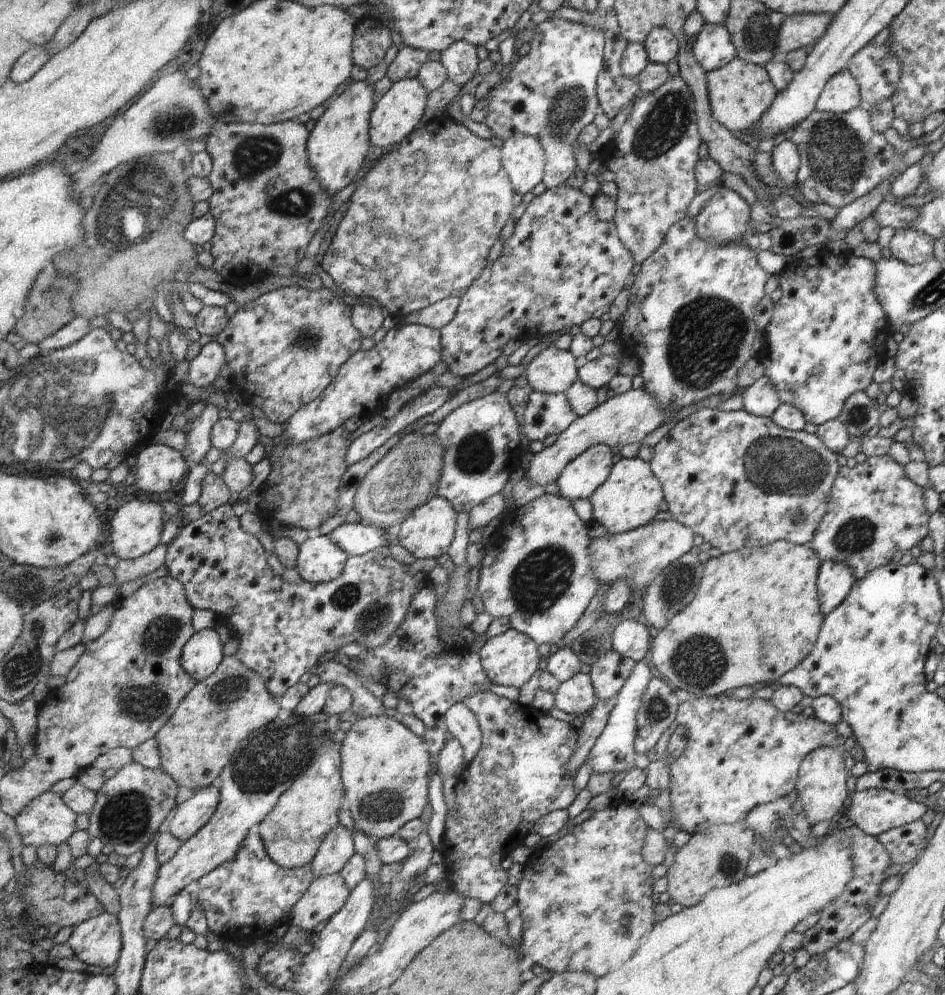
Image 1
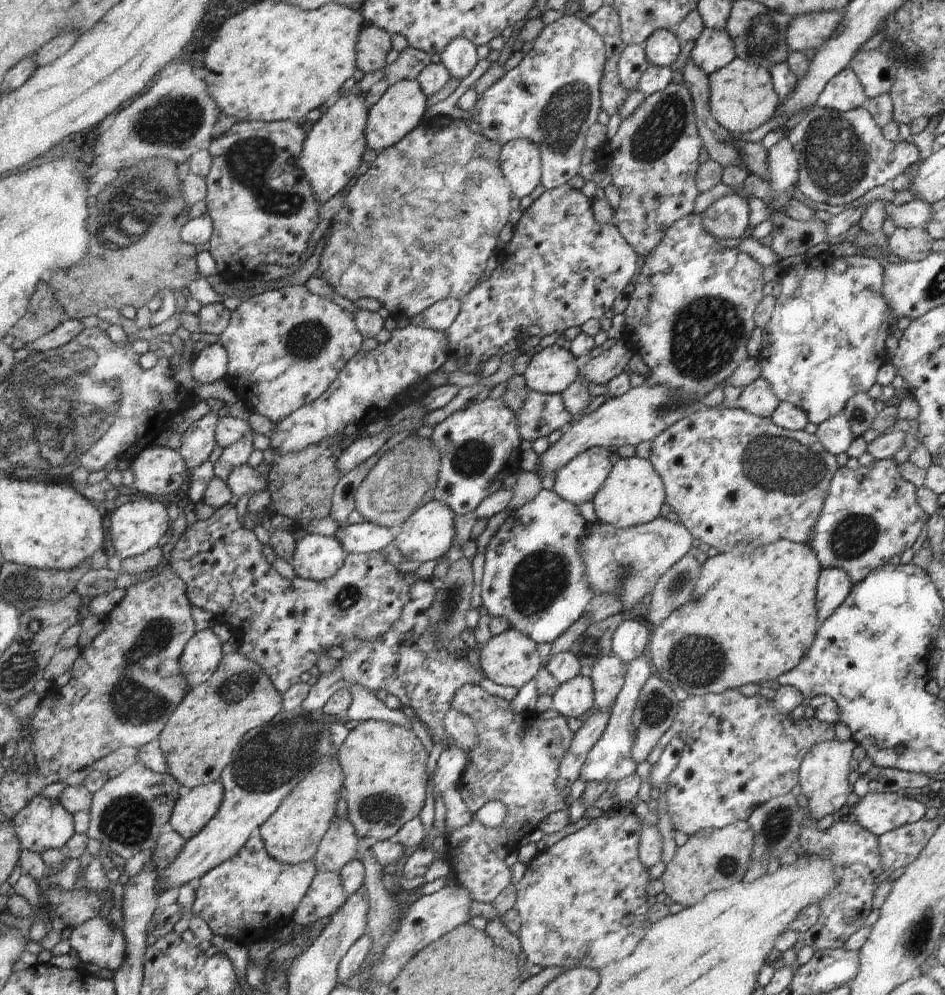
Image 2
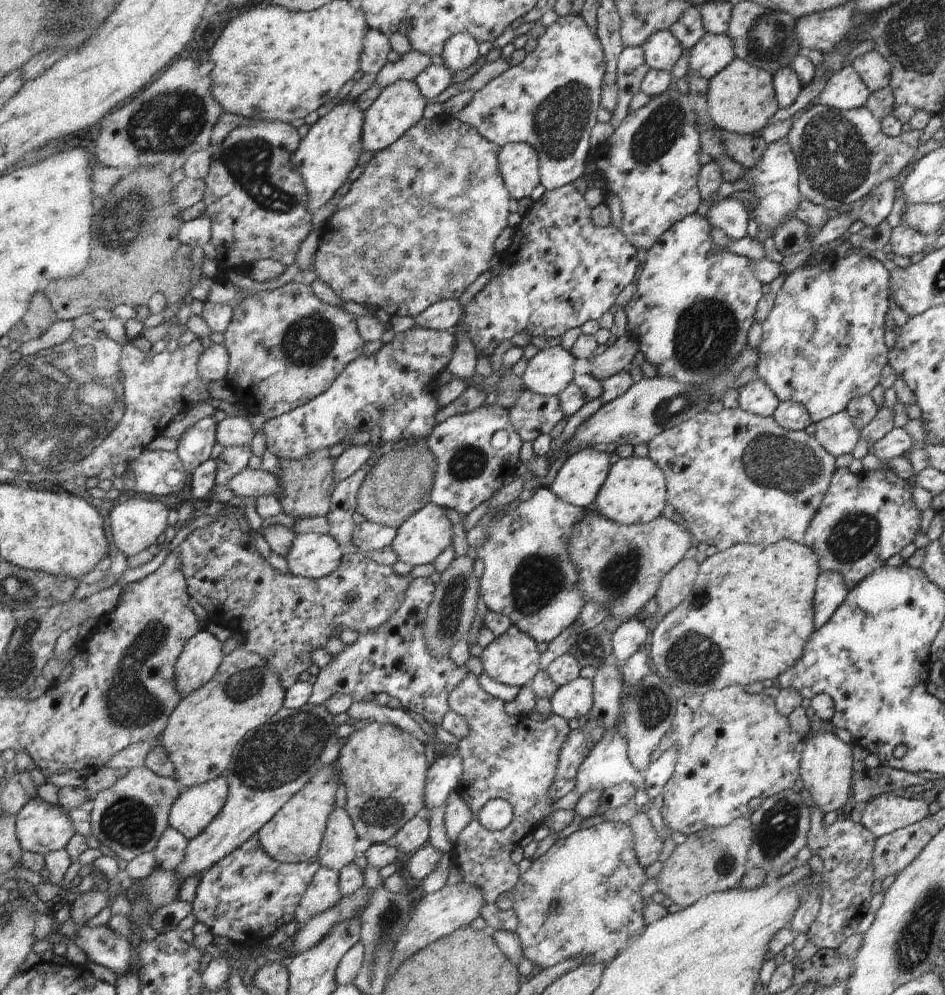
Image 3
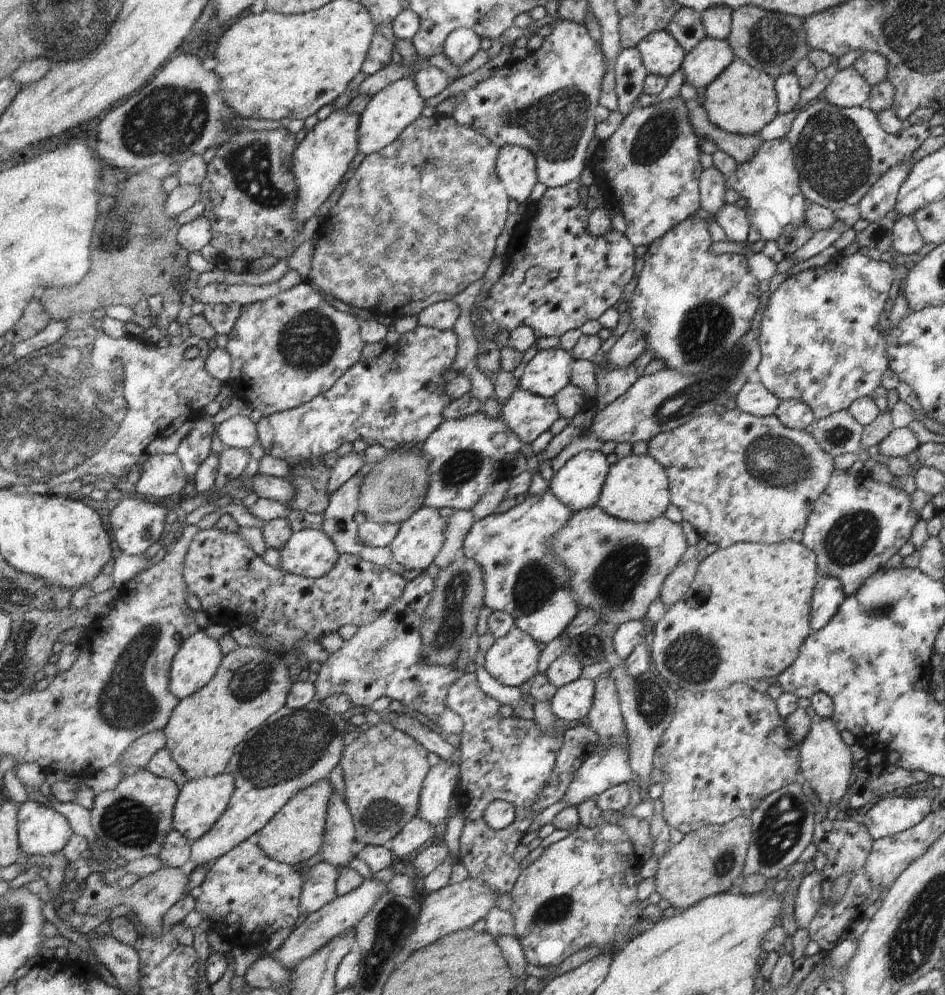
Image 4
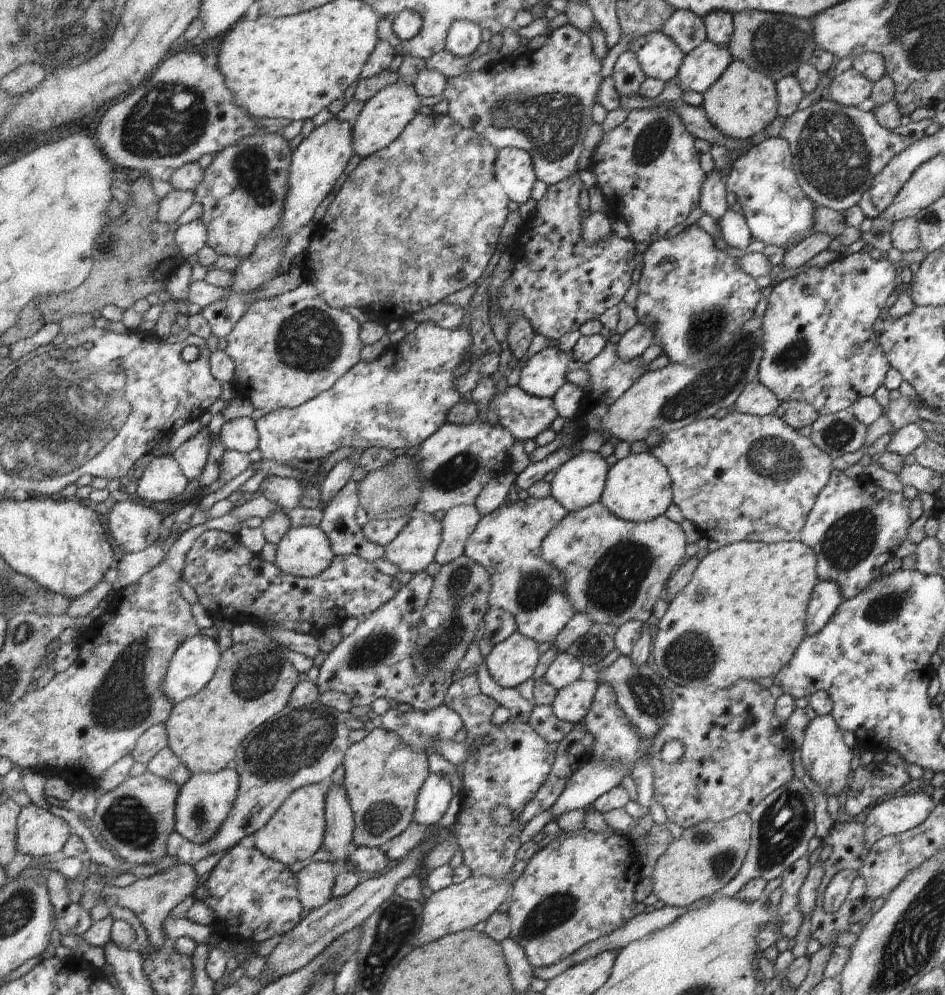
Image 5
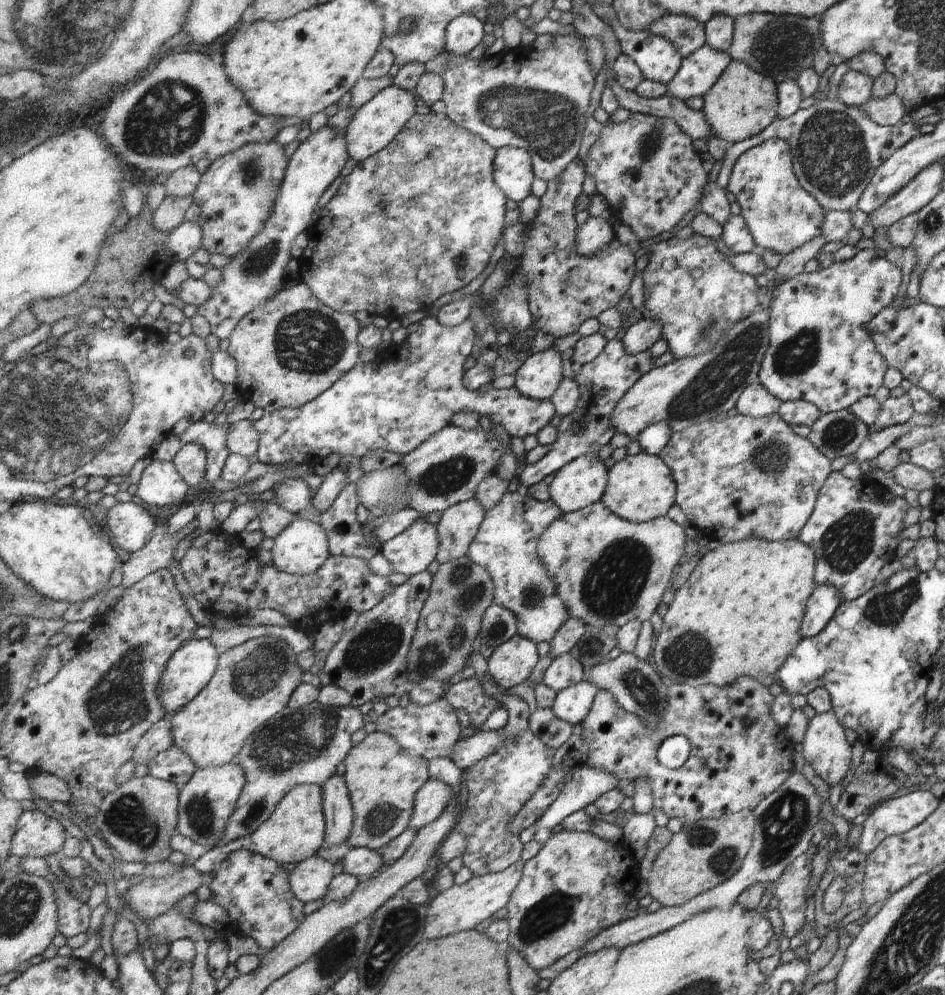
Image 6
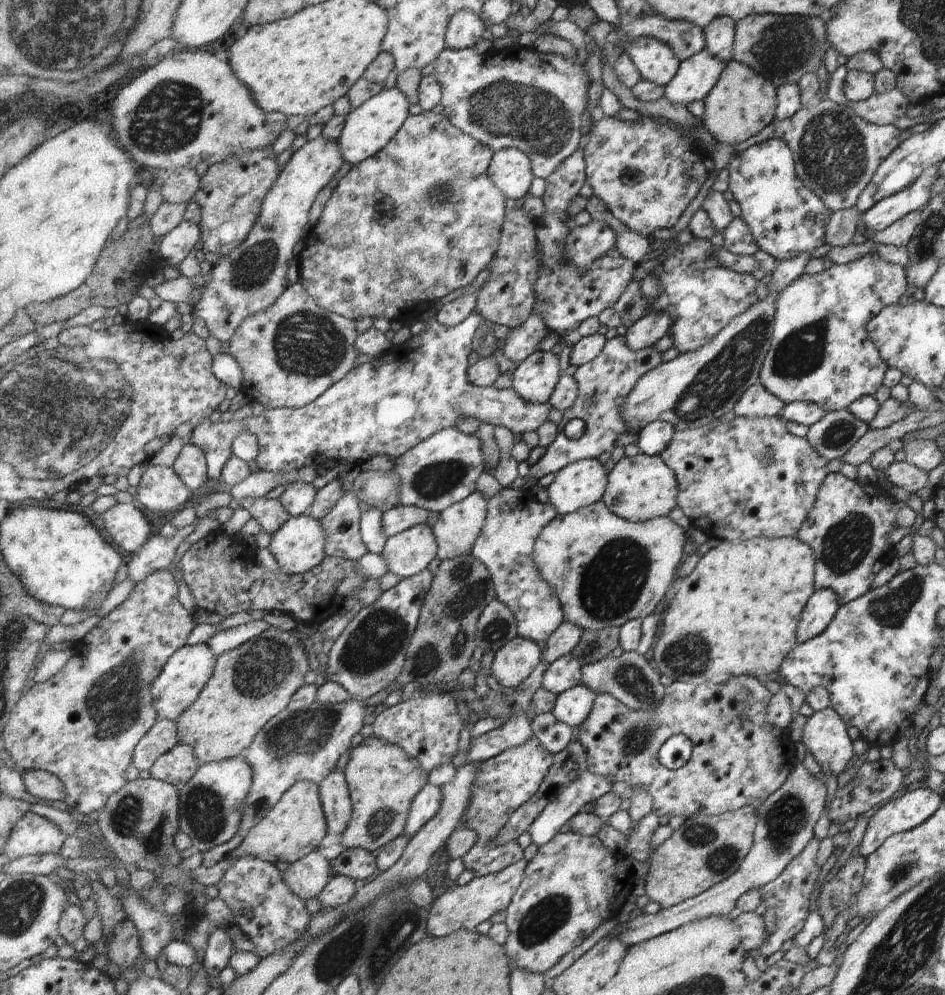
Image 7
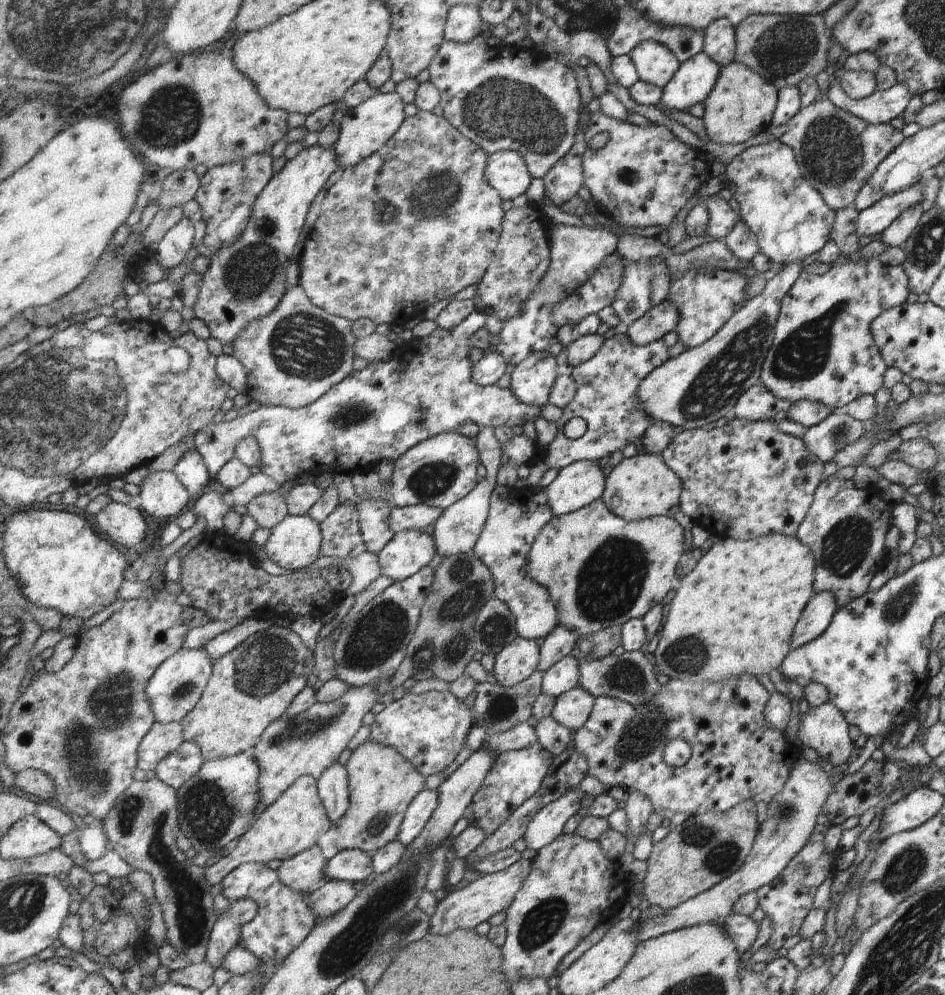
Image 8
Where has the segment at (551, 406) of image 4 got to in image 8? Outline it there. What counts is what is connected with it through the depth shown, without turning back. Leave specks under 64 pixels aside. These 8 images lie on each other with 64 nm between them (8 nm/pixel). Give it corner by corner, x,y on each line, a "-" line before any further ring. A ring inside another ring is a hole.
475,309
454,329
445,330
437,327
423,344
413,342
402,347
386,361
372,362
364,369
354,371
313,404
298,409
283,405
261,406
244,417
208,424
205,429
196,432
194,446
203,455
210,475
215,479
223,466
235,457
237,443
247,437
256,438
262,450
259,466
261,472
281,485
295,476
303,474
319,476
322,471
344,469
353,474
371,471
381,460
395,462
410,448
431,437
444,432
459,433
460,426
467,421
476,422
480,427
513,428
537,420
539,416
542,417
540,406
529,406
521,402
510,388
499,388
496,385
484,387
474,381
472,375
474,364
469,360
472,348
469,346
471,344
469,340
477,330
484,328
485,324
487,315

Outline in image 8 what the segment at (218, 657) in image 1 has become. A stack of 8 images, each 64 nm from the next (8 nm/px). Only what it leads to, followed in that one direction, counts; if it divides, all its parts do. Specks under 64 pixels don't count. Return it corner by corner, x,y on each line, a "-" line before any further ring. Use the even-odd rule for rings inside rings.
203,648
181,649
168,658
158,668
158,672
154,674
147,687
156,722
167,724
183,720
198,705
213,672
214,662
210,654

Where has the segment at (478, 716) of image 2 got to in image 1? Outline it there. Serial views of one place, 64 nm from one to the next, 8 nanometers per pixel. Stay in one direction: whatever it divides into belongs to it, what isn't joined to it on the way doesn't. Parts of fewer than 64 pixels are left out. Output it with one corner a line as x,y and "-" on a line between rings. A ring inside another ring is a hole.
489,690
477,693
465,701
477,716
483,731
482,748
477,756
463,770
463,776
456,786
456,813
451,813
446,822
445,880
464,897
479,899
482,903
493,902
497,894
508,883
508,870
503,868
503,860
523,845
525,836
531,833
535,823
550,812
566,809
577,800
575,775
567,775
567,765
574,755
579,742
578,729
571,723
559,721
549,713
532,706
520,705
517,701
505,698

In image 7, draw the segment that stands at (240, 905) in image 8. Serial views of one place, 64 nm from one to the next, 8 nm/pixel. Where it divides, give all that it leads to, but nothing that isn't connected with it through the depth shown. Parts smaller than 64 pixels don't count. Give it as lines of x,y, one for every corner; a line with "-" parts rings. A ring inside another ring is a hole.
221,927
211,935
205,959
205,970
214,977
219,976
227,966
230,966
230,958
233,954
233,942
227,933
228,927

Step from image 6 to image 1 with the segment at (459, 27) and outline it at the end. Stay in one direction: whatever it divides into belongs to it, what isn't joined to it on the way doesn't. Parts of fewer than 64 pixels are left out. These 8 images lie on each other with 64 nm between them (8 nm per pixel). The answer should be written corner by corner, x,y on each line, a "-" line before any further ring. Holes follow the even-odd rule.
459,41
441,54
440,61
448,70
448,78
466,89
467,84
476,78
480,60
474,44

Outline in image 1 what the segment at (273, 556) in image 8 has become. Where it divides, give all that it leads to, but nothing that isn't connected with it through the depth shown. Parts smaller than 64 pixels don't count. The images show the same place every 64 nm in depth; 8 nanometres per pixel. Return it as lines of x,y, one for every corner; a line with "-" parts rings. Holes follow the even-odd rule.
310,533
308,539
300,545
297,570
307,582
328,583
343,574
350,557
327,535

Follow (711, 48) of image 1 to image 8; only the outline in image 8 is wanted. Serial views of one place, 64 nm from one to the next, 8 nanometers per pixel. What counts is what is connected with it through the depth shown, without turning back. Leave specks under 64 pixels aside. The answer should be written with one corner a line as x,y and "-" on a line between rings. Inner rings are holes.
703,51
682,62
678,73
664,86
663,104
669,109
687,111
693,104
703,102
717,80
719,69

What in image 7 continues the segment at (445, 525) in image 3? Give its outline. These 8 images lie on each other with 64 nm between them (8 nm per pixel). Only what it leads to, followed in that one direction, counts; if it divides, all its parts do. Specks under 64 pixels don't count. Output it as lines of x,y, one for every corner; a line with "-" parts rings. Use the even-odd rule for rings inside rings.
423,523
387,539
382,557
390,572
404,579
422,573
437,558
432,524

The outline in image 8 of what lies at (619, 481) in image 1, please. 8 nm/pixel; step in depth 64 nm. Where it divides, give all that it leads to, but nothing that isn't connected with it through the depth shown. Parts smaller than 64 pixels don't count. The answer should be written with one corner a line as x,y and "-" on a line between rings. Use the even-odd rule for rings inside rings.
646,452
623,459
613,468
606,478
606,493
602,500
616,515
633,522
658,516
675,516
682,510
682,492
682,479
667,466
663,455

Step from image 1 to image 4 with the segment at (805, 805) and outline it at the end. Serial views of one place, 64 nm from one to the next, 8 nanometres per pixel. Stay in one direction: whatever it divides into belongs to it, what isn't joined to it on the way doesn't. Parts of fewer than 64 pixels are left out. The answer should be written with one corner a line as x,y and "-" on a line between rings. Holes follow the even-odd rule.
821,719
817,724
811,724
806,737
799,745
798,768
801,776
807,781
817,800
827,810
829,804
836,804
848,792
852,766
849,746
841,741
830,719

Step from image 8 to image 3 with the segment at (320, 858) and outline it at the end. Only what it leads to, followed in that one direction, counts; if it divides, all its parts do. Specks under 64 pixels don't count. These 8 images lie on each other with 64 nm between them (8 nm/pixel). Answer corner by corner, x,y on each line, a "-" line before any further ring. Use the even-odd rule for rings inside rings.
321,867
296,910
295,920
305,924
314,916
337,906
343,897
340,892
340,871

